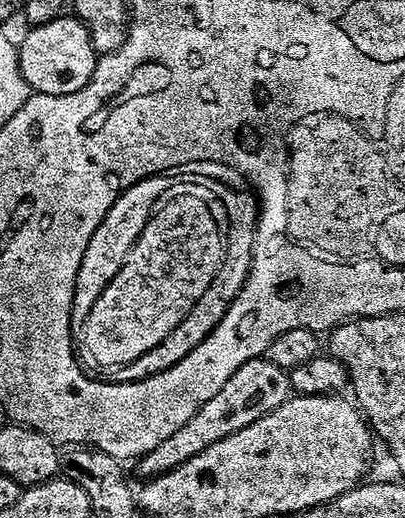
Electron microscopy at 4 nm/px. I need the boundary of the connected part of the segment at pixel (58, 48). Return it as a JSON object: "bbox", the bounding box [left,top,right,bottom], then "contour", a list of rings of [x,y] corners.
{"bbox":[19,16,98,96],"contour":[[[75,16],[55,18],[45,26],[34,26],[27,31],[24,43],[19,43],[22,76],[36,94],[46,96],[70,96],[79,94],[82,88],[96,77],[98,51],[92,44],[88,30]]]}

